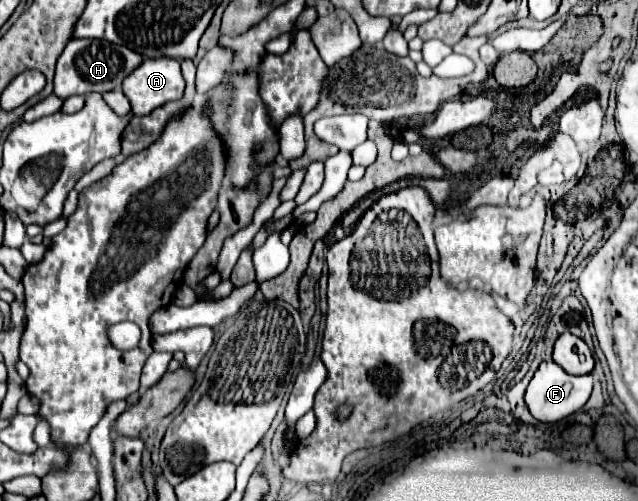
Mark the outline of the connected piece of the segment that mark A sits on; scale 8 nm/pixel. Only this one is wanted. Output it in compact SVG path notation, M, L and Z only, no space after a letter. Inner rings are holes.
M161 56L161 58L145 58L125 80L123 80L123 92L131 102L131 110L137 116L145 116L151 114L155 108L173 102L173 100L181 100L183 98L183 90L185 90L185 80L181 74L181 66L179 60L169 58L169 56Z

